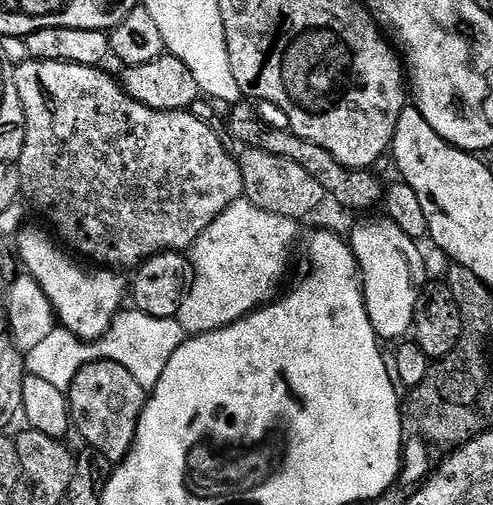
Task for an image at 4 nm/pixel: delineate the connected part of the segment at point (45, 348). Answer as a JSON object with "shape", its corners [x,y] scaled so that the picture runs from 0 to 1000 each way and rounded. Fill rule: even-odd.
{"shape":[[[276,610],[247,612],[213,659],[213,667],[195,677],[166,677],[164,671],[140,659],[130,650],[118,650],[85,673],[71,689],[51,701],[51,729],[59,741],[79,745],[112,768],[138,774],[152,752],[156,735],[176,717],[203,717],[215,709],[227,717],[249,721],[266,745],[296,776],[306,776],[323,760],[323,745],[331,745],[331,729],[339,729],[339,713],[355,705],[361,689],[375,679],[377,657],[357,630],[316,630],[298,626],[288,614]]]}

